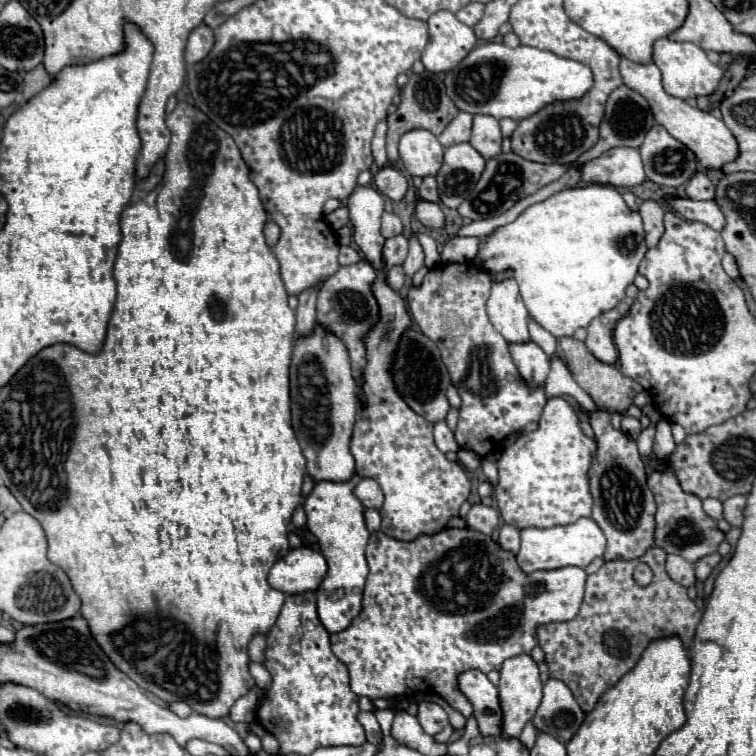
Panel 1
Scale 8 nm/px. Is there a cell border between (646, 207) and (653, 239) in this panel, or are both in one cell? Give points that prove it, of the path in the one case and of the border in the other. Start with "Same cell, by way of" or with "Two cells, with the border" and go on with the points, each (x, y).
Same cell, by way of (660, 227)

